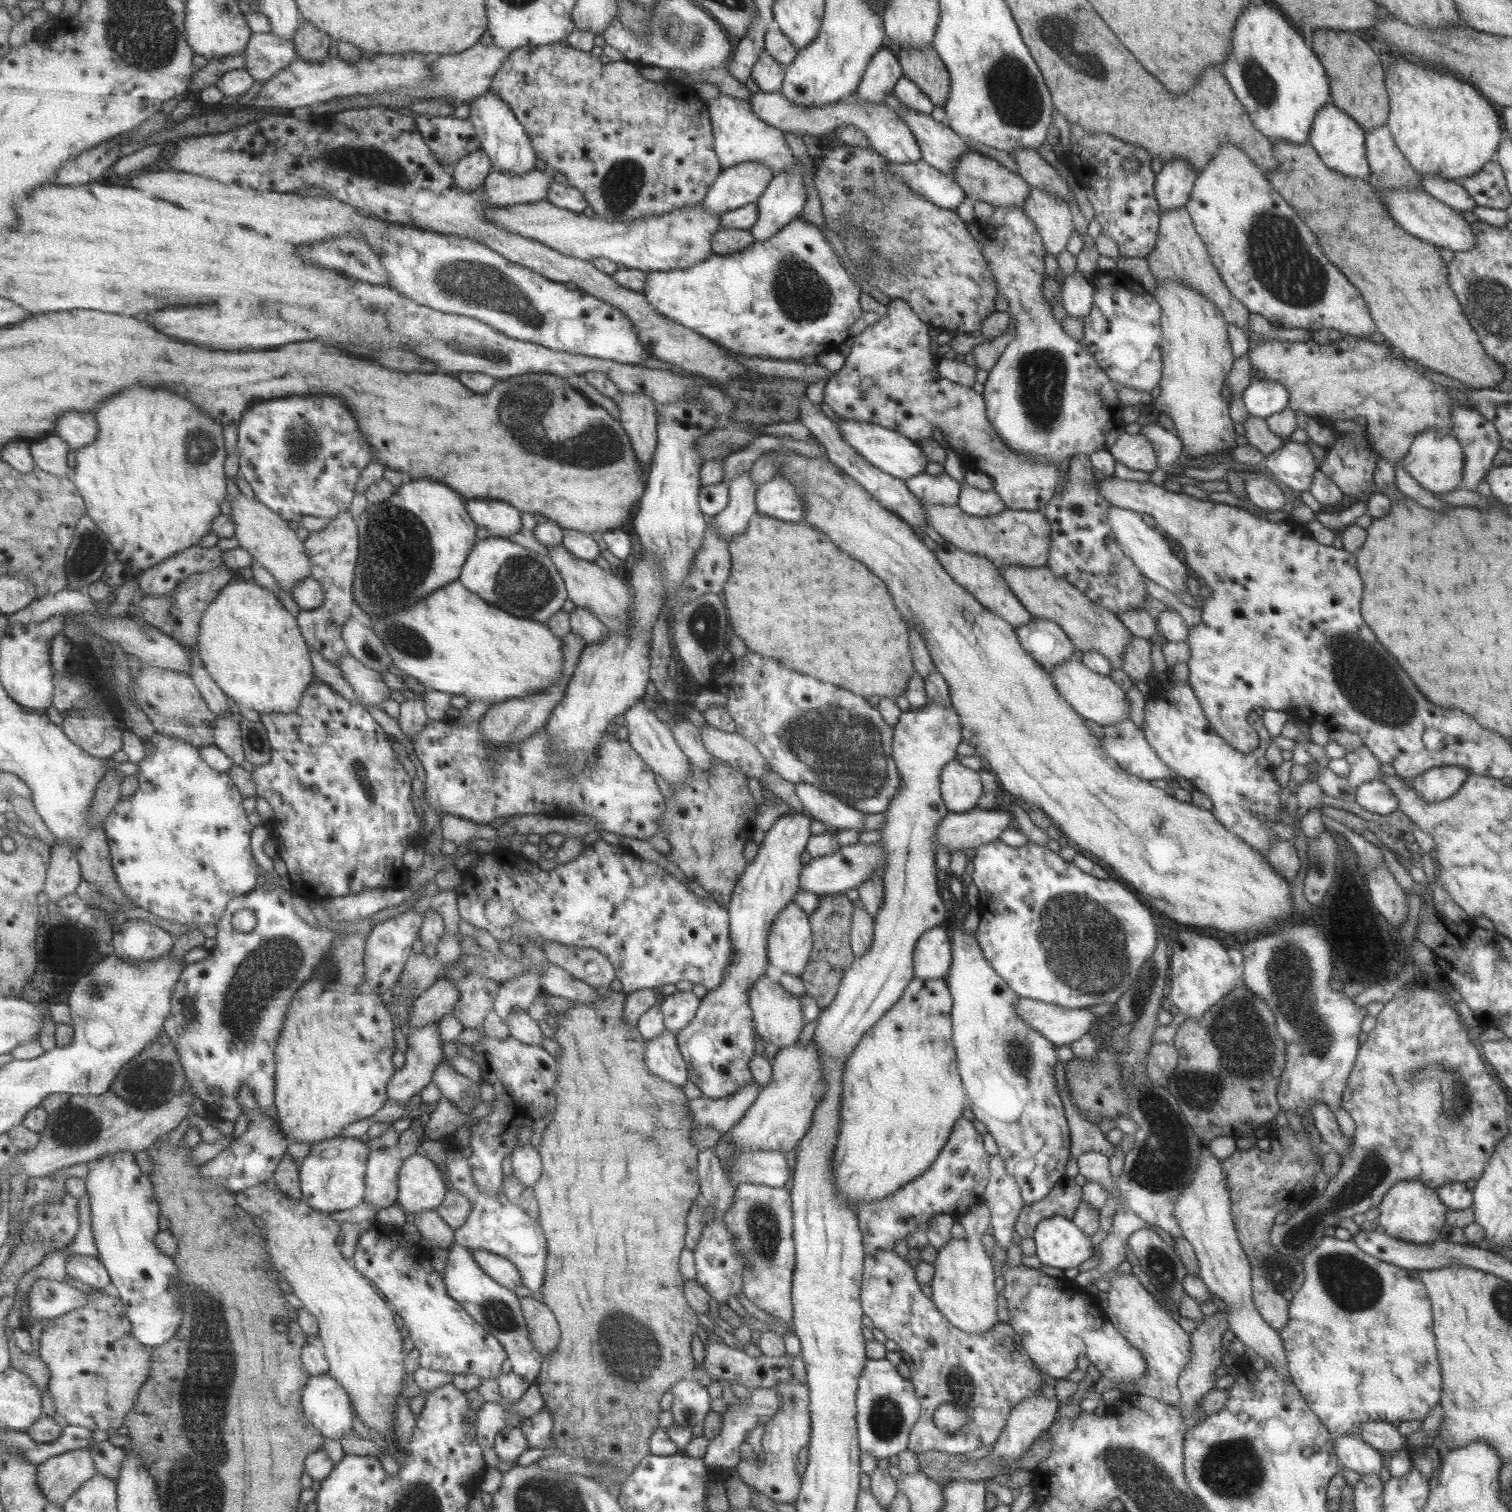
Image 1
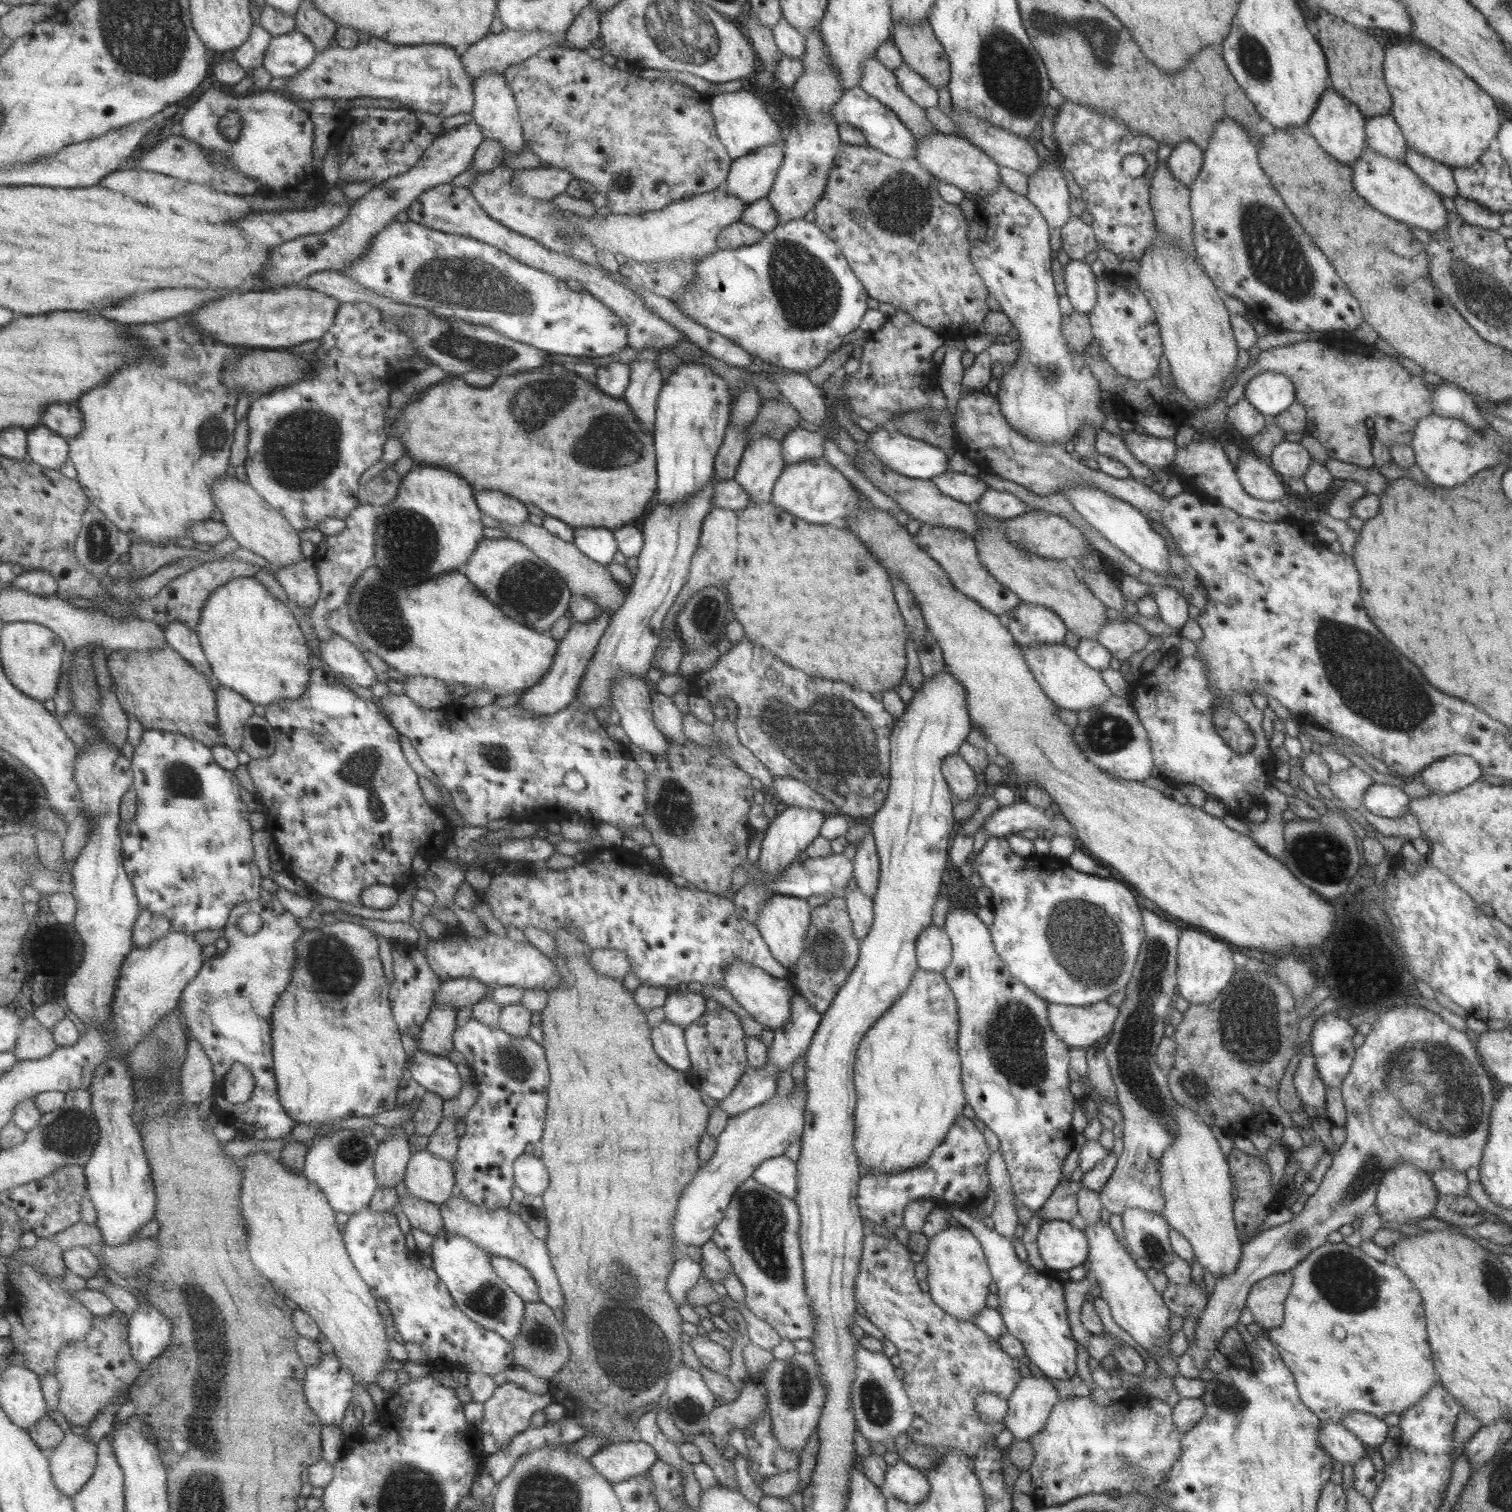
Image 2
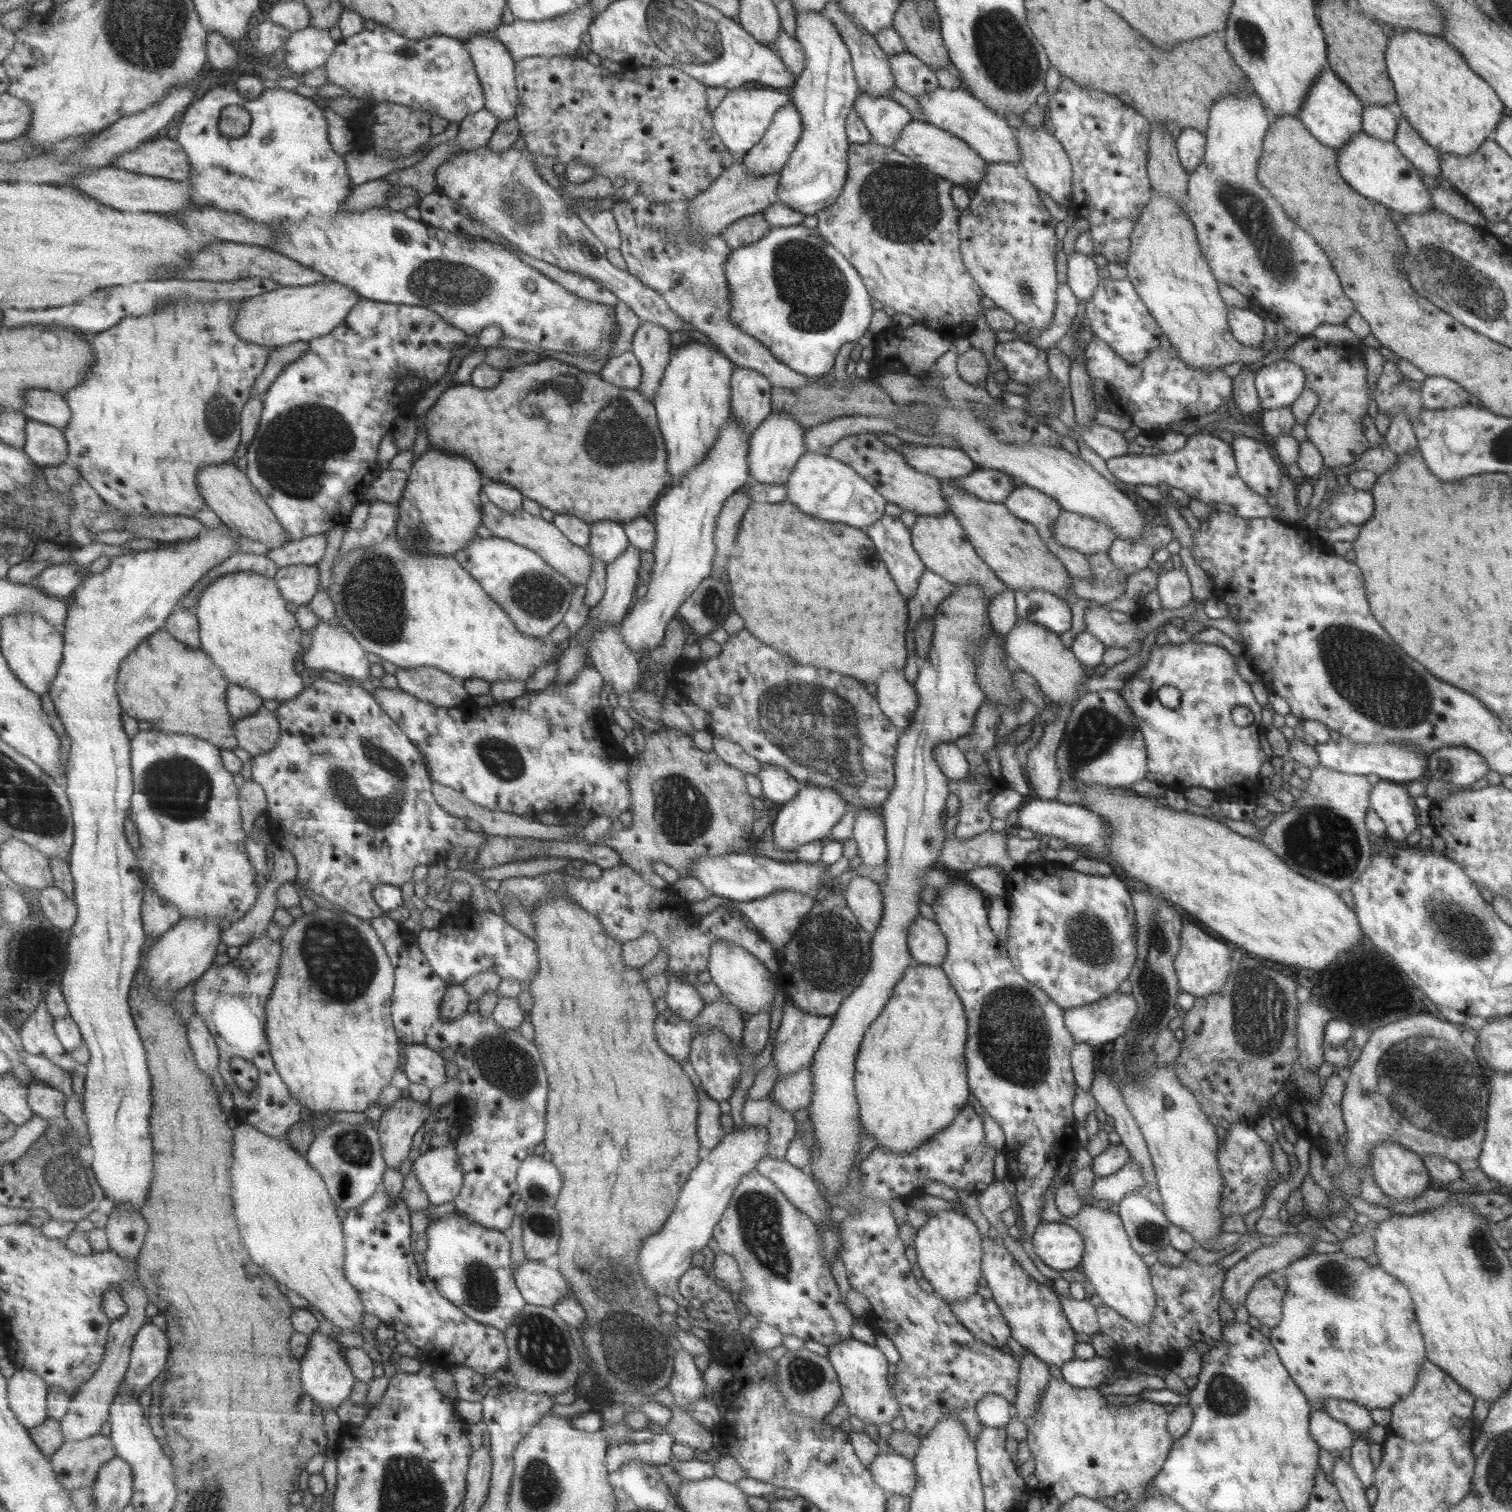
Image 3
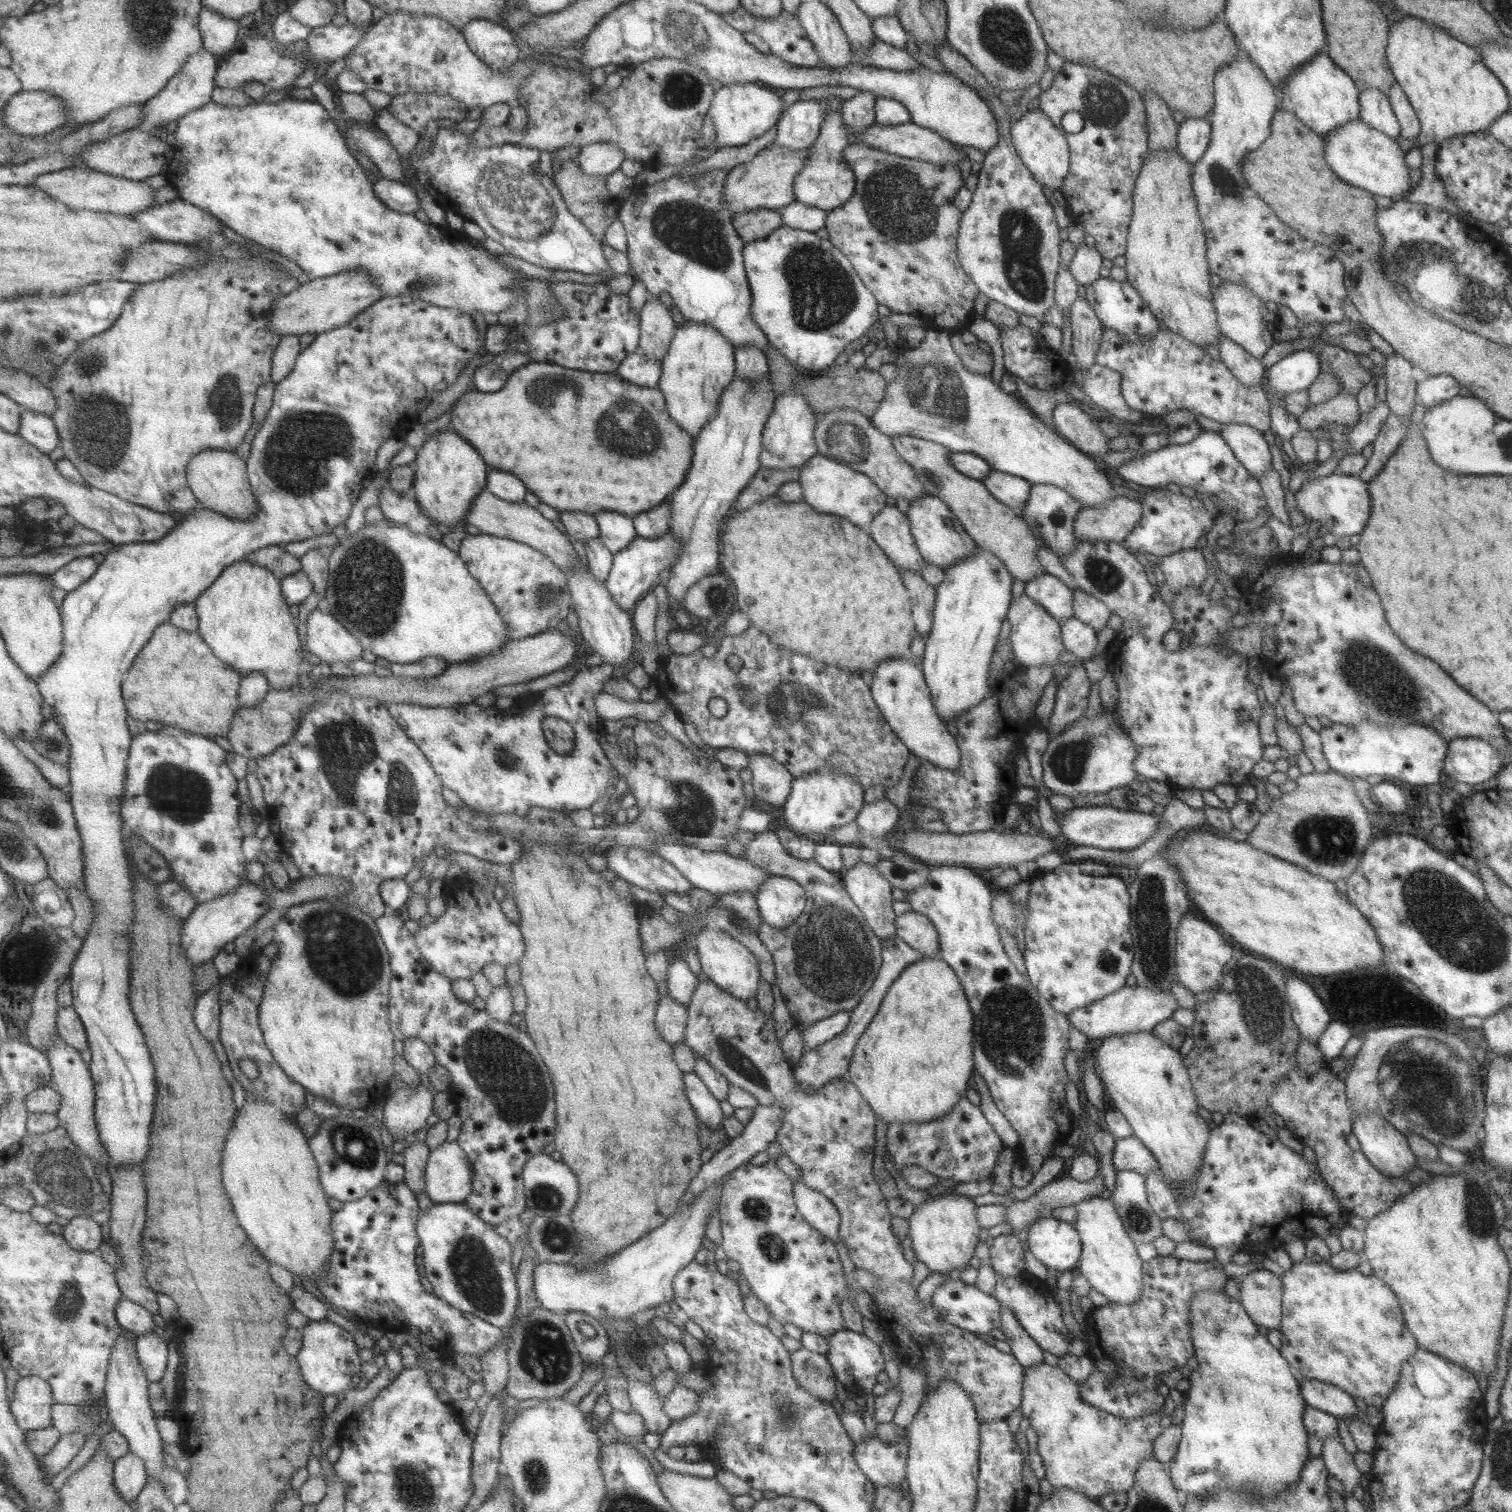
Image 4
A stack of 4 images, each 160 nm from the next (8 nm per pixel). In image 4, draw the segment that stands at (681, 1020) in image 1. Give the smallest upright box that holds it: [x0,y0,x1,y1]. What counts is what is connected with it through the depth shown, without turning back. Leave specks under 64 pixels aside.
[666,956,697,1007]

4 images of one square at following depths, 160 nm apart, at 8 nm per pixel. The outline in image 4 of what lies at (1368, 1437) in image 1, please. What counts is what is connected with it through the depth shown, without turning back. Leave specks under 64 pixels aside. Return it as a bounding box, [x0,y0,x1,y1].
[1298,1378,1360,1419]

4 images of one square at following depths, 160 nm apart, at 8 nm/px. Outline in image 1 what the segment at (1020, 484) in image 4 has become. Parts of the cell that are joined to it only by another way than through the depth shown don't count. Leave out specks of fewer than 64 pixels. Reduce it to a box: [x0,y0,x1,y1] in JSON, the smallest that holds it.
[904,472,959,506]

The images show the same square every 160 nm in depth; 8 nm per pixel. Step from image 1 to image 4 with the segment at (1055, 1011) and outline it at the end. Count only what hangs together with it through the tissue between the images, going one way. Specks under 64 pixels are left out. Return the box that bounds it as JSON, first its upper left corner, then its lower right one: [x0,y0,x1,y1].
[1067,986,1178,1040]

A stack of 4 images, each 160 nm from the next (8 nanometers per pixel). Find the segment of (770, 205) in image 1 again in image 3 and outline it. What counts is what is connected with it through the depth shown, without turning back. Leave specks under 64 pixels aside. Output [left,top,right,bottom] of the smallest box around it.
[778,12,859,215]

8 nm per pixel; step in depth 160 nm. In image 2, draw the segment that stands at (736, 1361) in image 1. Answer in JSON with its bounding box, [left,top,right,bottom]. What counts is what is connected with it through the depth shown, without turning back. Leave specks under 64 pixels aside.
[690,1335,731,1375]

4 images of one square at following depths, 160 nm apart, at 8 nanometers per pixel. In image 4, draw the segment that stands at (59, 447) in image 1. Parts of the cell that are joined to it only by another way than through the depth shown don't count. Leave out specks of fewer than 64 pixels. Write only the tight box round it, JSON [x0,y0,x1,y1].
[20,410,62,454]

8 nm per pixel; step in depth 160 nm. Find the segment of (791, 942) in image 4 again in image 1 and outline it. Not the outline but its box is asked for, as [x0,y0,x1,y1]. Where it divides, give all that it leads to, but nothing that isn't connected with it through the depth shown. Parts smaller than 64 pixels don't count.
[799,894,854,1009]

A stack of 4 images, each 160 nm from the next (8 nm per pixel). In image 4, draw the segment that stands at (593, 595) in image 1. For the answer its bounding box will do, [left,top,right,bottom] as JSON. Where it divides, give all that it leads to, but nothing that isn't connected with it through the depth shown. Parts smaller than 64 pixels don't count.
[469,489,578,572]

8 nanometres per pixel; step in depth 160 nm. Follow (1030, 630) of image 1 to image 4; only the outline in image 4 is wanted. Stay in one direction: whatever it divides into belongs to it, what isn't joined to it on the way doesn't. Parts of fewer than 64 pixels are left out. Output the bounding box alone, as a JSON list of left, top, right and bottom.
[1022,573,1073,623]

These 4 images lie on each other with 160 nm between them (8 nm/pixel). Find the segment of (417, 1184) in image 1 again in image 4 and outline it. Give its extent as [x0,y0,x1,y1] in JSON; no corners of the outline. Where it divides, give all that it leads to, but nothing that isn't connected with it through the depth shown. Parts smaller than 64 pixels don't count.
[425,1140,475,1204]

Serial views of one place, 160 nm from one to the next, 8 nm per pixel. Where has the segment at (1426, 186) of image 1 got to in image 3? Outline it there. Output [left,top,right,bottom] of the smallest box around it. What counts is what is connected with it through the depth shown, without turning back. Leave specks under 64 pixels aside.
[1392,113,1440,178]

